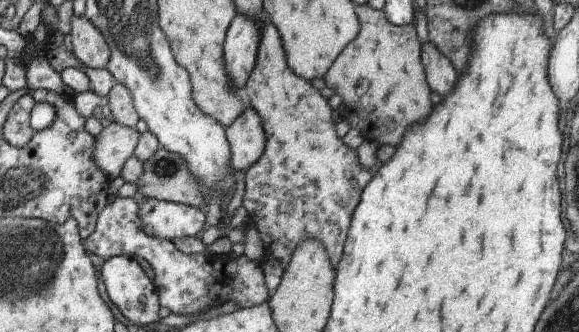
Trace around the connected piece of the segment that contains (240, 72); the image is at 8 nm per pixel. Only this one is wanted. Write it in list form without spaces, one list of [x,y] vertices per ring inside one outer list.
[[[235,17],[231,21],[223,41],[223,63],[233,90],[243,89],[253,69],[257,39],[257,29],[251,19],[247,19],[247,27],[245,17]]]

